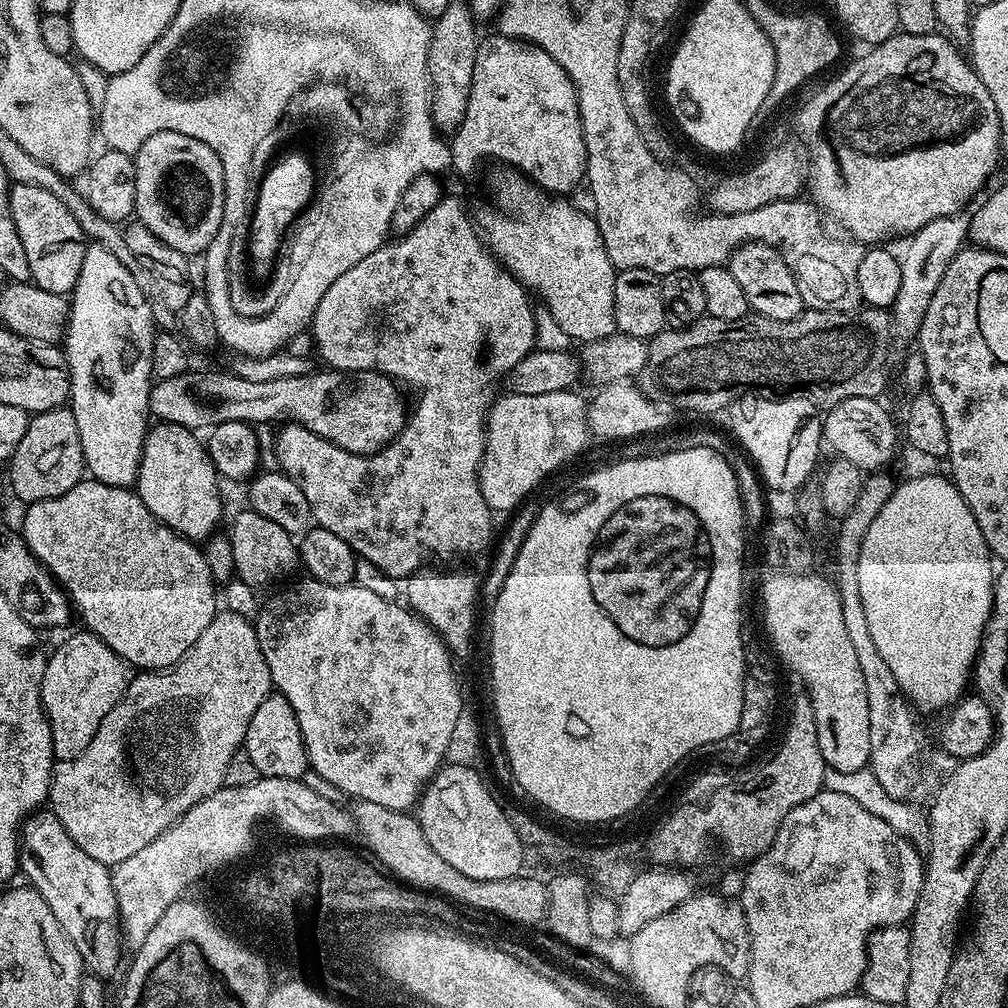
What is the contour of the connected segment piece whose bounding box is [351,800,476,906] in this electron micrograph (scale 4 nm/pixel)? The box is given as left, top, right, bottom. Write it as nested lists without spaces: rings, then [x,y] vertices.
[[[357,800],[351,806],[352,820],[356,823],[361,838],[368,843],[369,850],[377,856],[375,859],[397,881],[403,882],[411,889],[437,893],[460,906],[465,900],[476,900],[476,884],[472,884],[472,878],[466,878],[466,874],[458,874],[454,866],[438,858],[438,854],[432,849],[430,842],[426,842],[424,832],[413,817],[411,820],[408,814],[390,814],[388,808],[378,806],[378,802]]]

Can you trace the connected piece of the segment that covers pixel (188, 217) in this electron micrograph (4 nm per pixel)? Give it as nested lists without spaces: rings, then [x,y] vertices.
[[[174,130],[150,134],[134,154],[135,219],[170,250],[199,257],[222,226],[223,174],[218,154],[198,138]]]

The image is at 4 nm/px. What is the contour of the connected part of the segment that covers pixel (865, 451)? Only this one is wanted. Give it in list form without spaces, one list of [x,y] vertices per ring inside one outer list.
[[[846,398],[846,402],[838,402],[833,408],[827,409],[823,417],[824,440],[836,451],[835,455],[841,460],[854,462],[860,471],[865,474],[875,473],[877,470],[884,470],[892,460],[896,452],[896,432],[898,436],[898,424],[888,417],[886,409],[880,405],[881,401],[876,398]]]

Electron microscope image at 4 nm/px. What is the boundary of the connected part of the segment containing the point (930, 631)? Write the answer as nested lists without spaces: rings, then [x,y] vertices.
[[[947,475],[944,476],[916,476],[913,480],[908,480],[905,484],[897,483],[892,490],[892,496],[878,510],[878,518],[870,522],[870,530],[866,530],[866,538],[862,542],[862,550],[858,558],[858,590],[862,594],[862,606],[866,609],[866,623],[870,625],[870,635],[874,638],[874,646],[878,646],[878,654],[890,666],[894,678],[898,678],[898,686],[905,697],[917,709],[925,708],[928,712],[936,712],[939,708],[943,710],[951,709],[965,695],[969,687],[970,677],[976,662],[976,656],[980,653],[980,644],[984,640],[984,628],[988,624],[988,619],[992,613],[992,586],[994,583],[994,557],[986,546],[986,538],[960,538],[960,540],[950,540],[954,532],[948,532],[956,520],[956,516],[964,510],[966,502],[962,494],[956,489]]]

